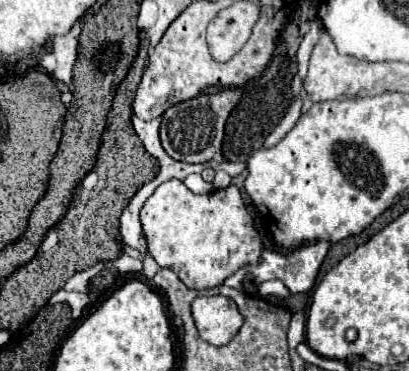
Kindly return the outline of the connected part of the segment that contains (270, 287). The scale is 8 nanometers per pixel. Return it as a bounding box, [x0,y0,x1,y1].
[257,280,289,298]

